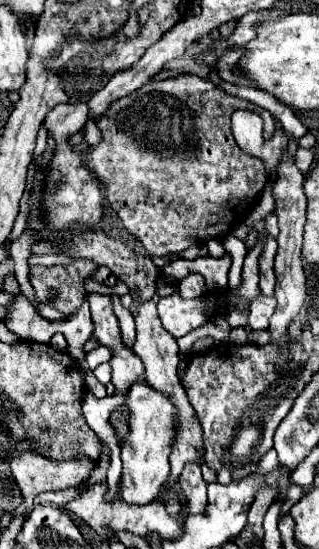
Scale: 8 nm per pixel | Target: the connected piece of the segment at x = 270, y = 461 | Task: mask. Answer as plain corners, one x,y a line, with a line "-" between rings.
272,448
272,450
268,450
268,452
264,454
264,458
260,460
258,472
268,472
268,468
276,468
276,464
278,464
278,456
276,456
276,450

